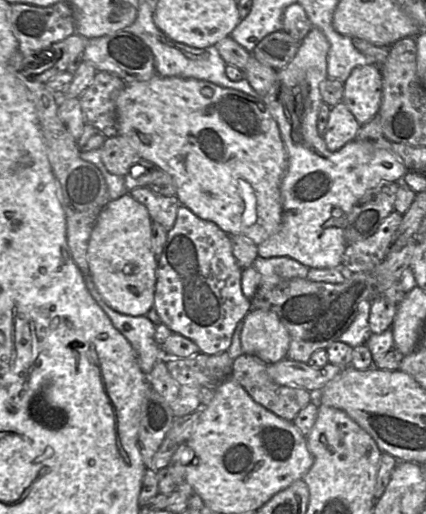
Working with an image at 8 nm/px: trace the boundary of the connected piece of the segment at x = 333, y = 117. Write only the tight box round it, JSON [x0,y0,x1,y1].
[324,102,360,151]

